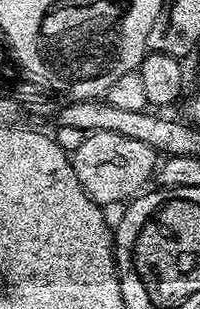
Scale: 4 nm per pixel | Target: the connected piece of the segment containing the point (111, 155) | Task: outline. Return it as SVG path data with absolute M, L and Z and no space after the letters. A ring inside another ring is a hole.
M93 131L85 134L82 145L78 145L71 160L82 189L97 205L120 202L123 204L149 186L148 179L150 183L158 166L158 152L142 141L122 137L122 133Z

